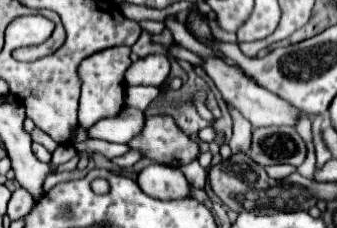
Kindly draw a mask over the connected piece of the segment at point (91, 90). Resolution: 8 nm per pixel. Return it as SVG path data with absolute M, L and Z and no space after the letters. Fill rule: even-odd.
M116 46L108 50L100 50L86 58L80 64L80 78L82 78L82 94L80 94L80 110L78 110L78 122L84 128L90 128L102 118L116 116L124 106L124 72L132 64L130 60L130 48L128 46Z

